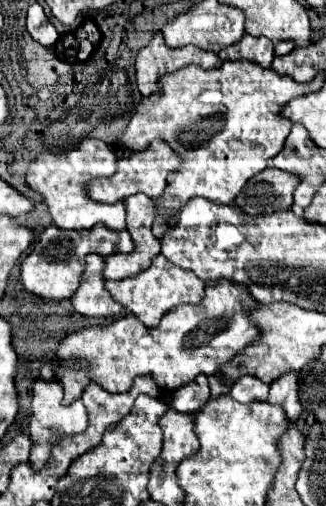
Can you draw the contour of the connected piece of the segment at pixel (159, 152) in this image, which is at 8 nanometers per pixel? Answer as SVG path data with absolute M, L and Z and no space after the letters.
M153 141L147 149L119 159L115 175L91 179L85 185L85 191L93 201L101 201L101 203L117 203L133 193L145 193L147 197L155 199L163 193L163 189L167 185L167 175L169 175L169 171L177 169L177 165L179 165L177 153L173 153L173 149L169 149L169 145L165 145L165 141Z

